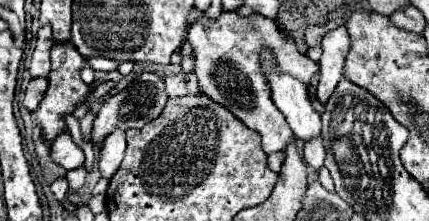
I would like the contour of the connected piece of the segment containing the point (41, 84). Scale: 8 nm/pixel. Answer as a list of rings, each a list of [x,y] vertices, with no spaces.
[[[32,78],[28,88],[26,88],[26,92],[24,92],[24,100],[22,100],[24,108],[34,112],[40,106],[46,88],[48,88],[48,80],[46,78]]]

